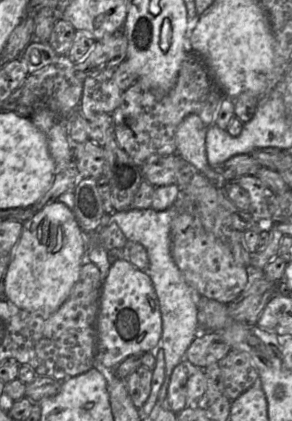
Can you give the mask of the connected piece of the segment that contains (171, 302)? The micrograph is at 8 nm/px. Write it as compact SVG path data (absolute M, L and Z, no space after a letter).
M176 202L168 209L157 211L153 208L115 211L112 213L112 221L116 222L129 242L137 242L145 247L149 267L147 274L154 285L162 315L161 343L165 355L165 378L159 392L158 403L164 403L167 397L168 387L174 368L186 359L186 352L193 340L199 334L197 293L186 282L181 271L175 264L171 254L171 225L175 217L180 213L180 207Z

